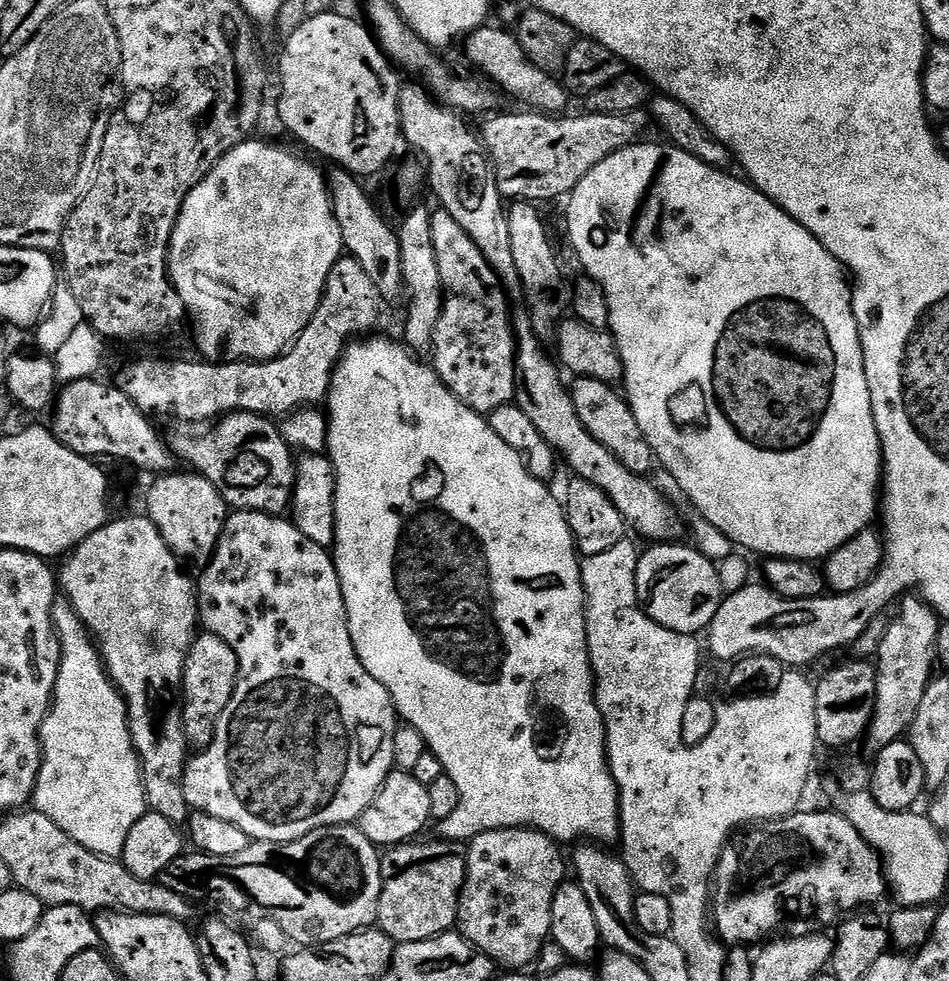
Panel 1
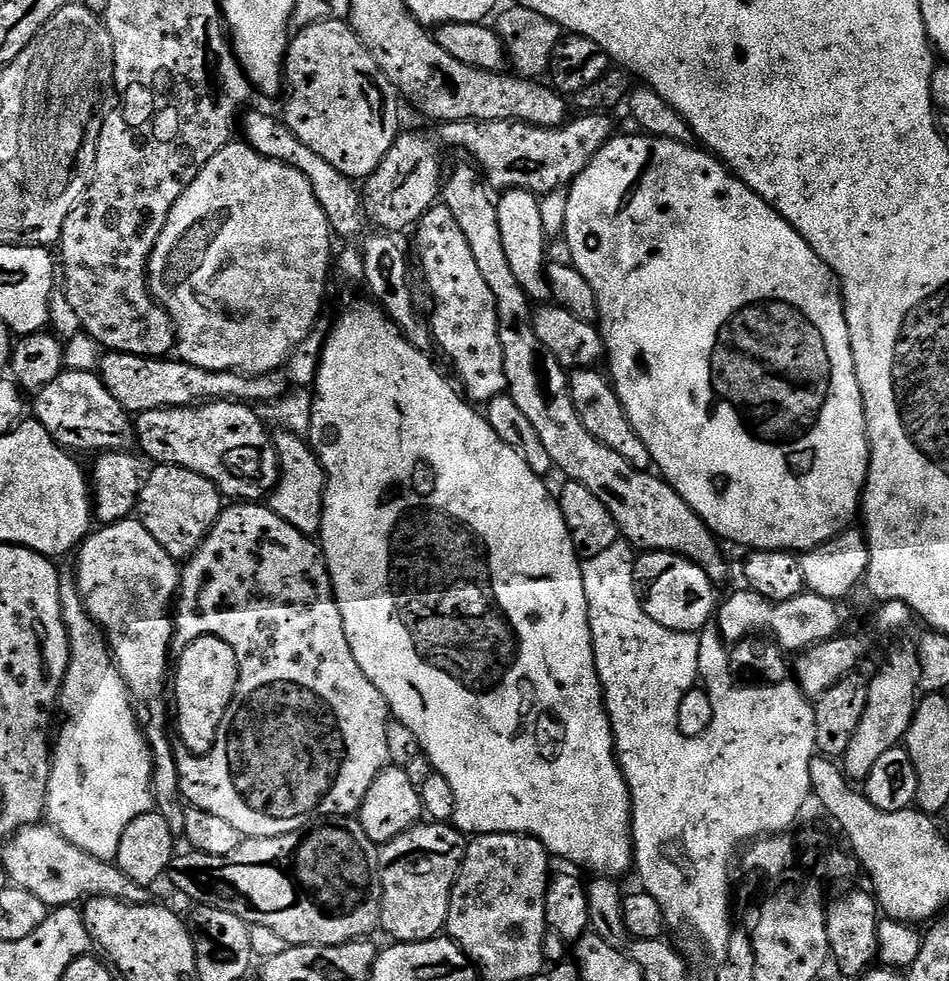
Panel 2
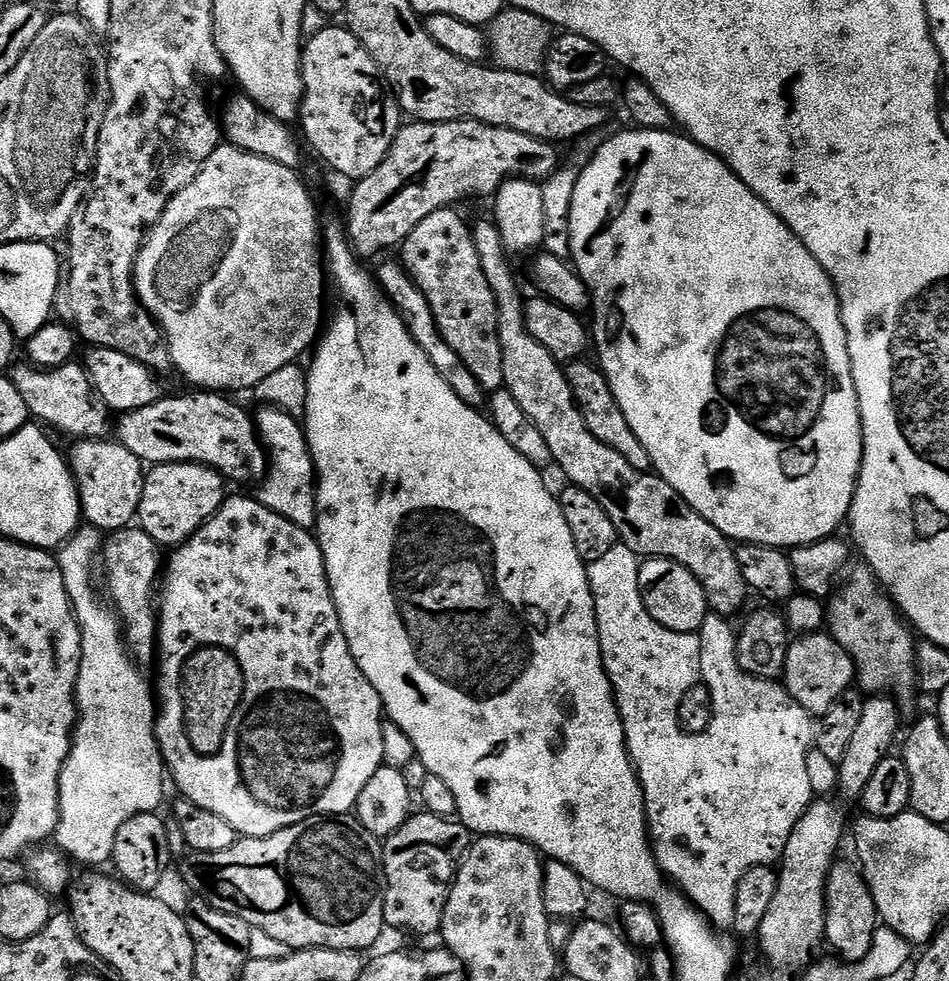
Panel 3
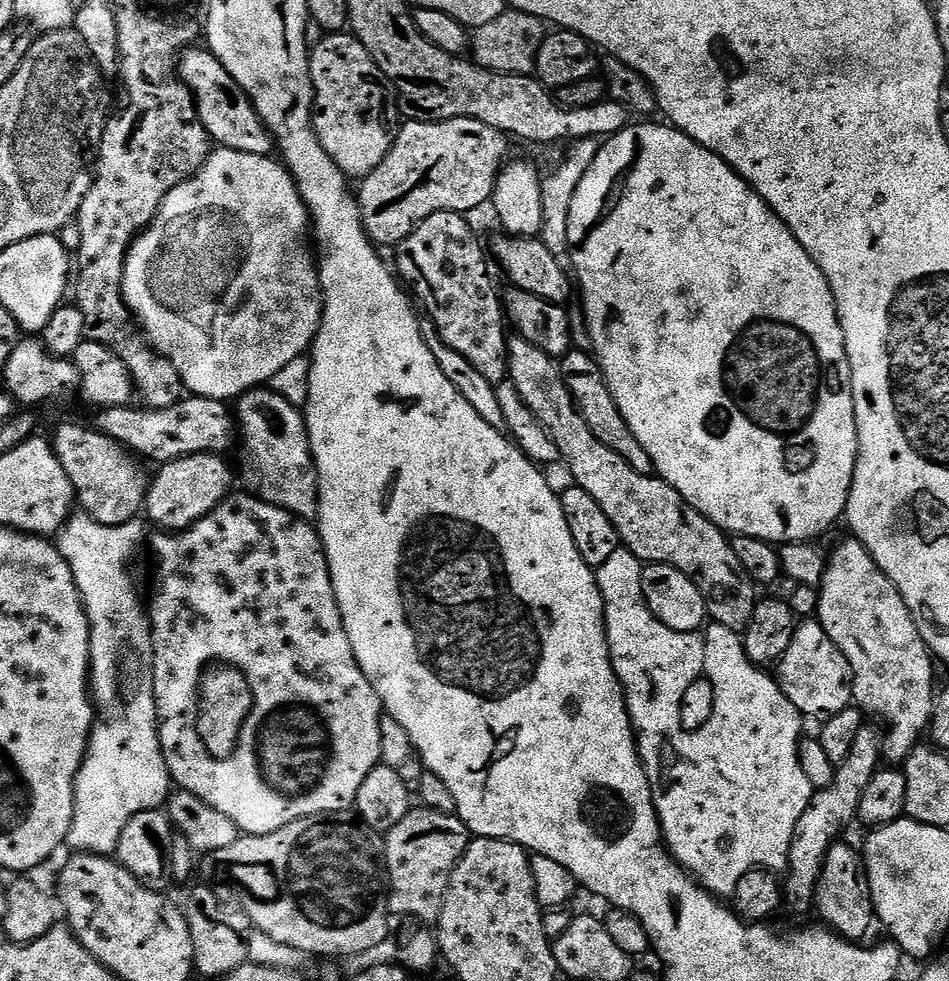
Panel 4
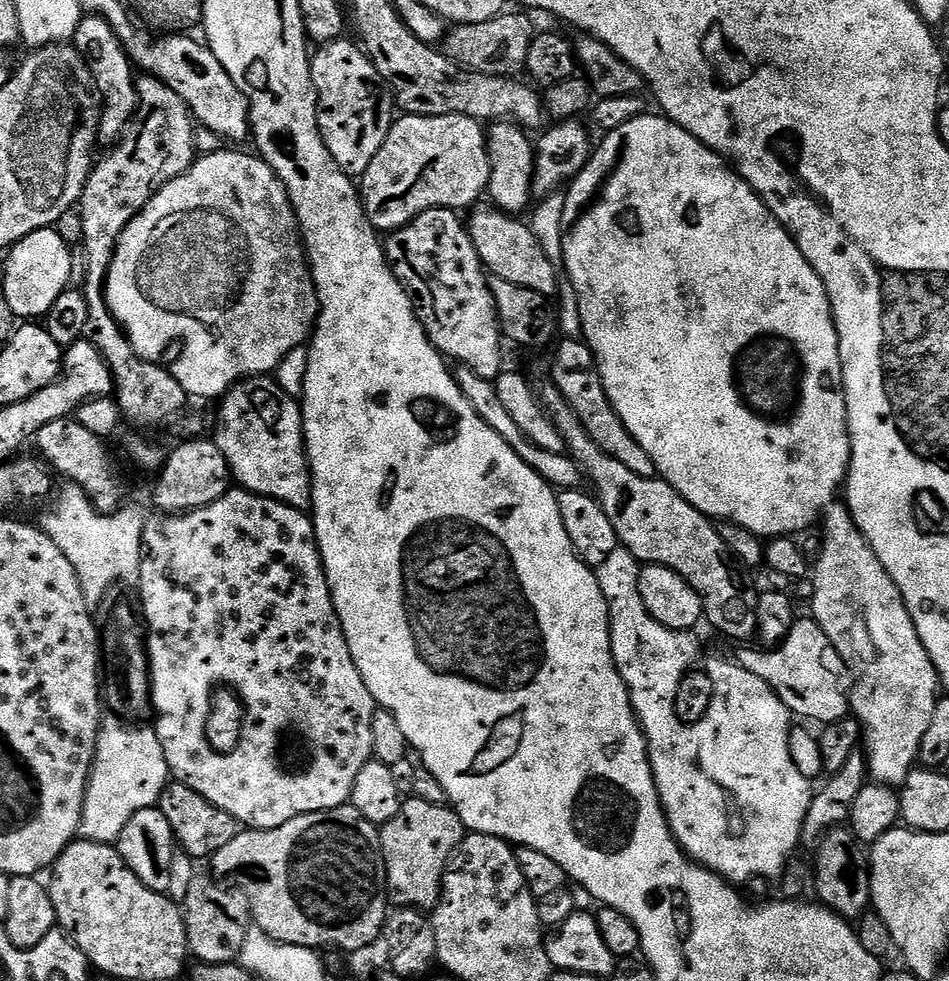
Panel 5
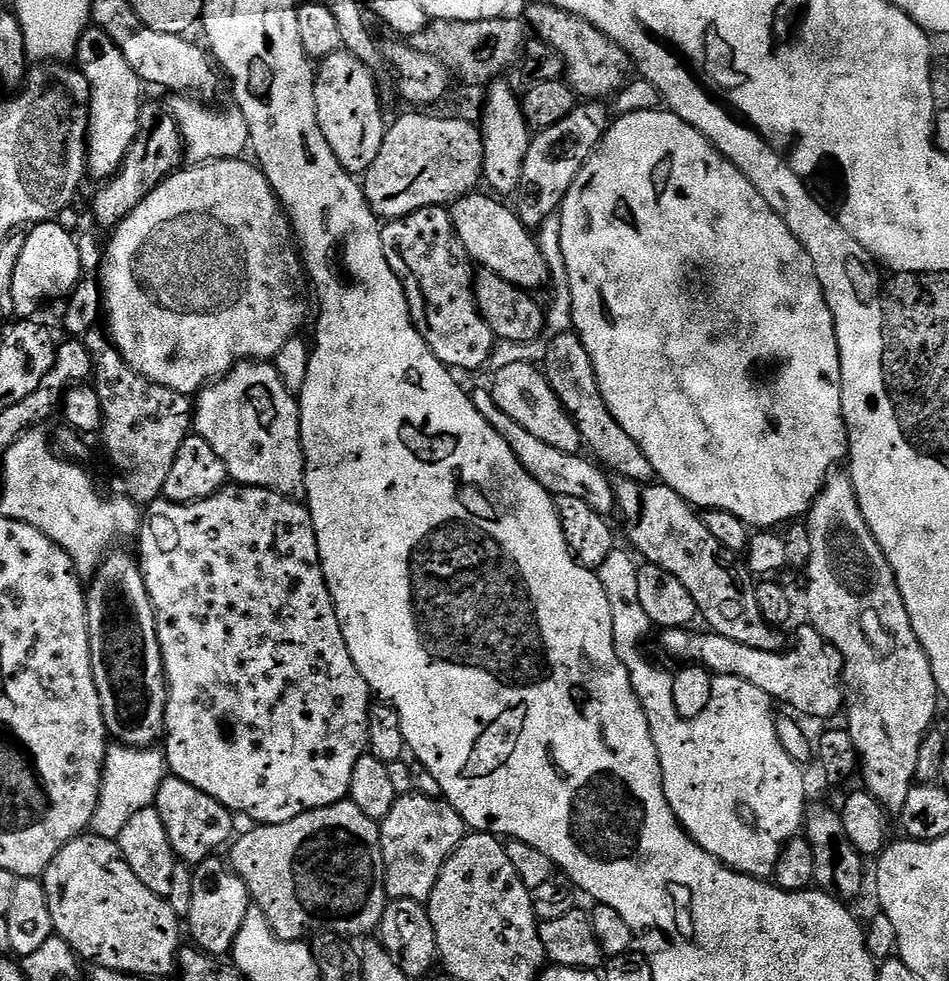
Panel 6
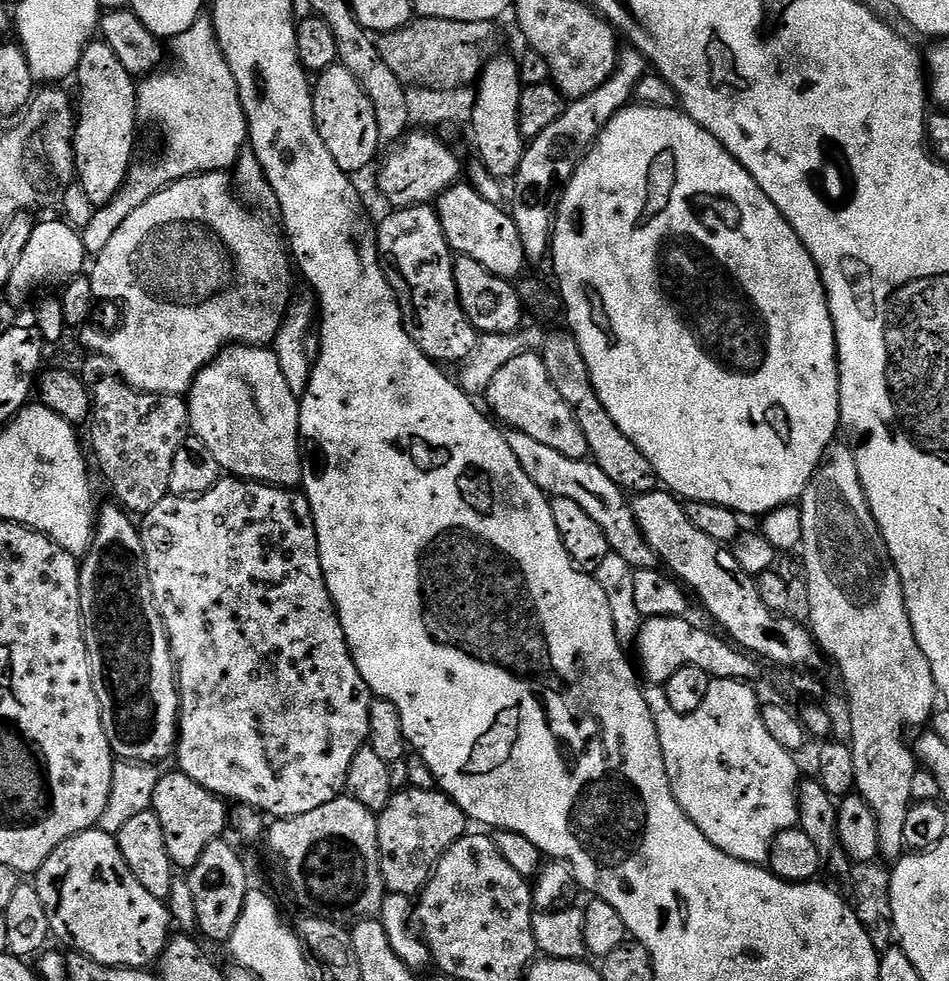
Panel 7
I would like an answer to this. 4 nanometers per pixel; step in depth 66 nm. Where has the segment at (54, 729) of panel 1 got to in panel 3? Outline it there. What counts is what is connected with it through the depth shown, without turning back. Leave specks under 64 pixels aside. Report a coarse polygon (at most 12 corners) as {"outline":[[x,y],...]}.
{"outline":[[102,533],[58,552],[82,634],[55,847],[107,865],[166,769],[156,701],[96,593]]}

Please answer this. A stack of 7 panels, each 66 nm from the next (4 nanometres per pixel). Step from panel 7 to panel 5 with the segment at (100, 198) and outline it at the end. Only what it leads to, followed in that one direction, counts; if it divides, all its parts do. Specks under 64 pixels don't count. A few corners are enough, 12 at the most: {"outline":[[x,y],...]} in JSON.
{"outline":[[81,15],[71,43],[102,97],[111,146],[136,112],[137,77],[106,18]]}

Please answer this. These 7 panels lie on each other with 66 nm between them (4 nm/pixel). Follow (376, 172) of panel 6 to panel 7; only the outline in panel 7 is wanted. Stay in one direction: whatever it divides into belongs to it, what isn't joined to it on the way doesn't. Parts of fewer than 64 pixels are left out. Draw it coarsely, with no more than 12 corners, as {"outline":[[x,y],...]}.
{"outline":[[428,130],[391,149],[380,192],[393,209],[432,204],[460,156]]}

